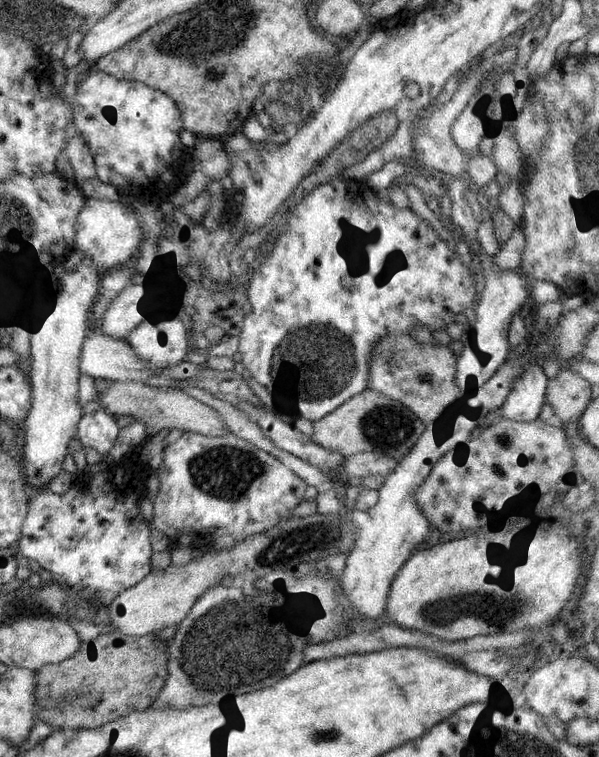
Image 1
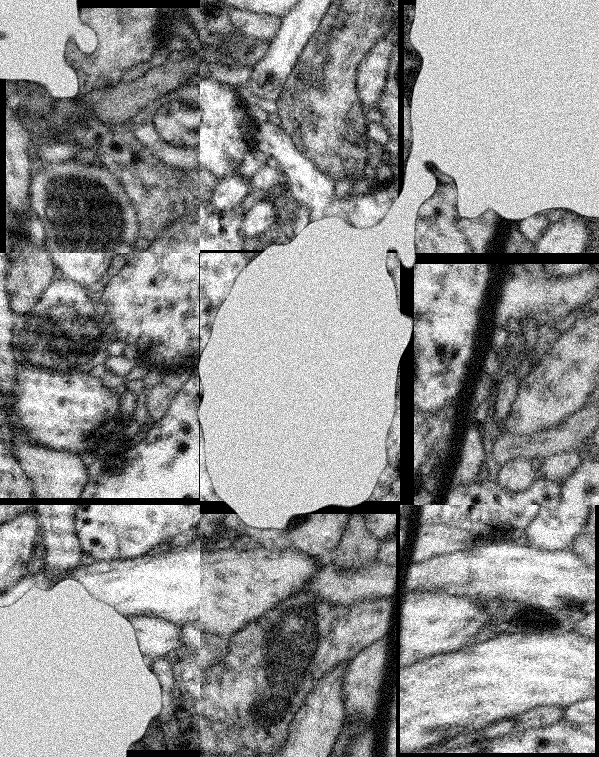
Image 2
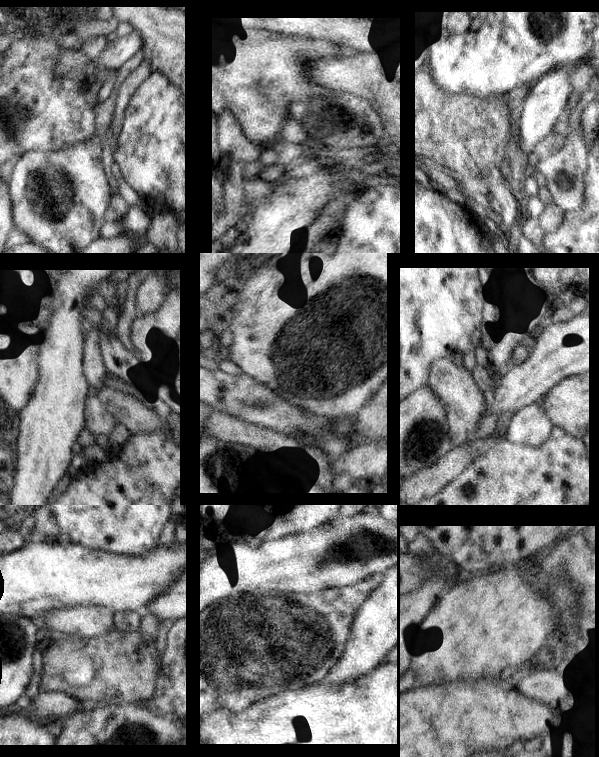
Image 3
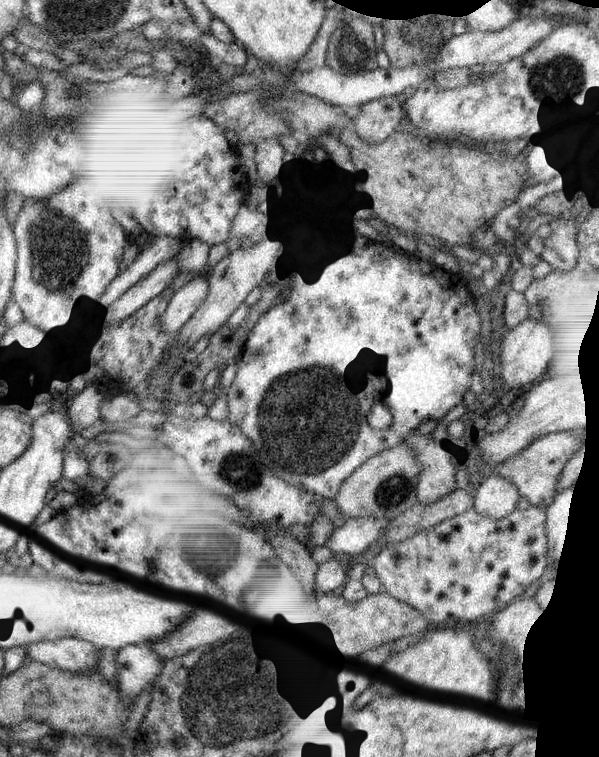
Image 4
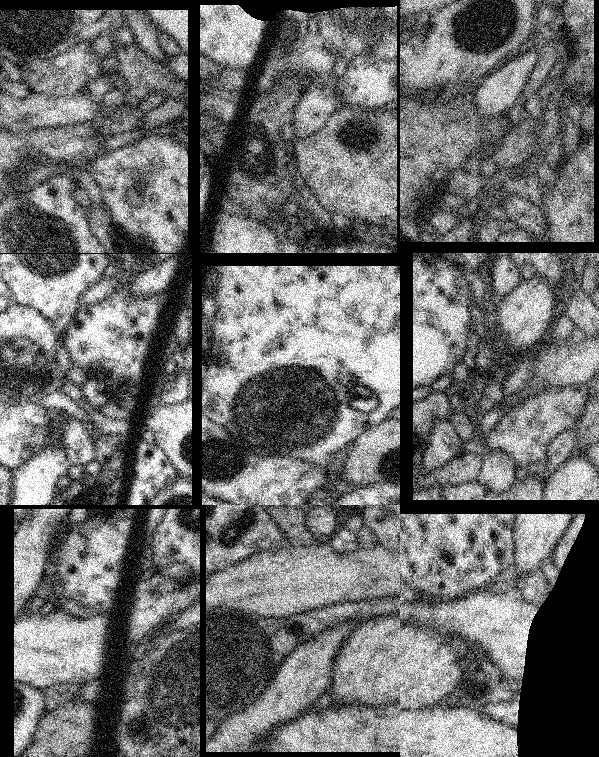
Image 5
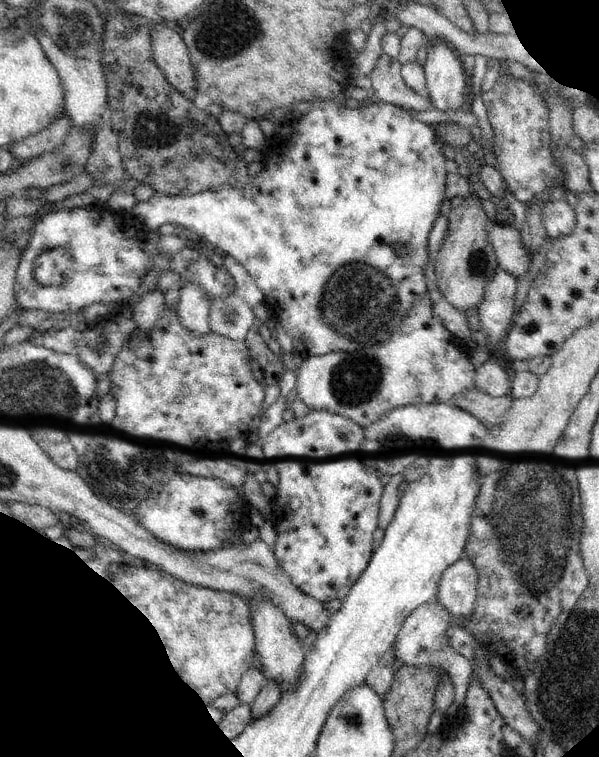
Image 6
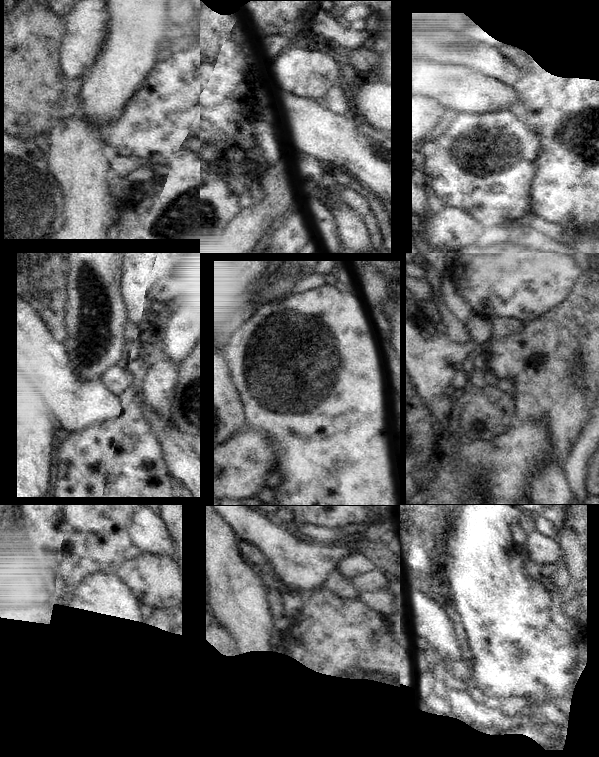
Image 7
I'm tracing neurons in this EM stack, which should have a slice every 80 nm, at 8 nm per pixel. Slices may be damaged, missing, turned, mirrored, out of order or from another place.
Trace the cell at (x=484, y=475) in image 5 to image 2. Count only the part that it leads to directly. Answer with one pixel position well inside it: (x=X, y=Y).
(x=516, y=476)

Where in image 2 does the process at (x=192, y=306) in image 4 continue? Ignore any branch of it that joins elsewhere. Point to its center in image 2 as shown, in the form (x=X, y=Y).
(x=260, y=218)

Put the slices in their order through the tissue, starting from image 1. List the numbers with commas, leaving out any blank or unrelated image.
1, 7, 3, 4, 5, 6, 2

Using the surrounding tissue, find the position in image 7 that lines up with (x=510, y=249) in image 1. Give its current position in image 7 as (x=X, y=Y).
(x=341, y=577)

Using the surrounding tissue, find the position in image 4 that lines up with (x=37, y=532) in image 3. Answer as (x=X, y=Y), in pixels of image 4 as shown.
(x=9, y=564)

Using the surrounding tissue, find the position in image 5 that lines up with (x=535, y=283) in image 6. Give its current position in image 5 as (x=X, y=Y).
(x=432, y=495)

